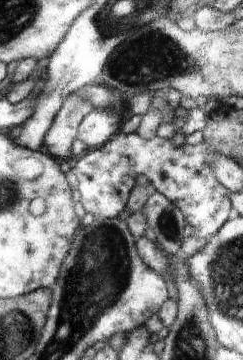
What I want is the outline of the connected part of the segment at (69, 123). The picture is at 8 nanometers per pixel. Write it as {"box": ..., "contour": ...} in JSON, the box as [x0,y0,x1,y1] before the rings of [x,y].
{"box":[43,91,94,159],"contour":[[[75,91],[69,94],[45,134],[43,148],[57,159],[72,157],[71,144],[76,139],[78,125],[93,108],[94,105],[81,94]]]}

